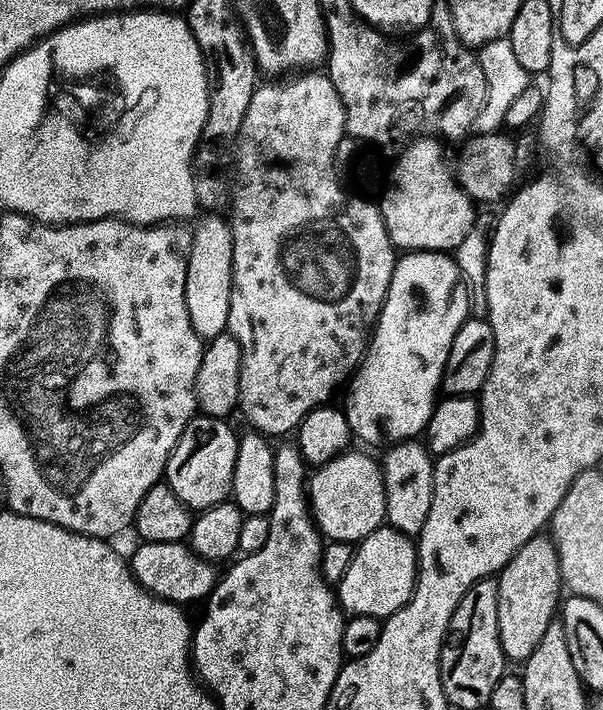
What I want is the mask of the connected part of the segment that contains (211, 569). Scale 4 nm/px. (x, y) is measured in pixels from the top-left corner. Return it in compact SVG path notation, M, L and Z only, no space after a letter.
M145 540L137 545L132 552L132 560L130 556L132 579L138 581L150 596L157 596L159 600L169 604L187 606L195 600L203 601L212 593L212 587L218 579L217 565L211 560L203 560L187 543L178 540L174 542Z

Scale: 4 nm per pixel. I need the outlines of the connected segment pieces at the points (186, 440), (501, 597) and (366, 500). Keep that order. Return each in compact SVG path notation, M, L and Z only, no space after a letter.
M197 414L182 430L170 458L164 466L163 479L167 486L189 510L203 510L215 504L225 503L231 493L231 478L234 476L235 456L238 448L238 432L228 425L227 419L218 416Z
M536 535L512 555L506 567L500 569L496 585L498 586L498 634L502 642L502 650L509 661L523 662L530 658L530 654L534 654L534 646L542 642L542 634L546 634L546 626L553 623L552 614L555 610L557 613L558 605L562 600L562 595L560 596L562 581L556 545L547 535Z
M345 450L330 462L319 465L307 477L306 491L312 518L321 537L329 541L359 542L385 523L384 474L381 465L364 452Z

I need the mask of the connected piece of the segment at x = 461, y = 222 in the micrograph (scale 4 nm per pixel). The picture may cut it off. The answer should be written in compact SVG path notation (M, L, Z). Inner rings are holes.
M428 138L409 147L397 164L388 201L382 204L384 221L397 249L451 253L476 224L477 205L458 179L458 164L452 161L448 148L451 147L447 143Z

